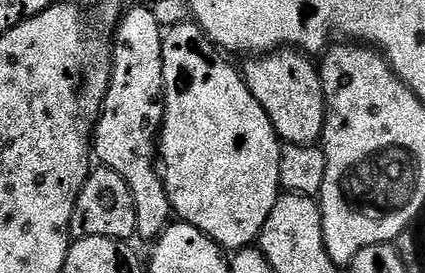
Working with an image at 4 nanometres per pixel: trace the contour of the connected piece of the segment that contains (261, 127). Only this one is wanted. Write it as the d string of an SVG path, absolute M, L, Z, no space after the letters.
M193 20L182 22L179 26L172 27L171 30L169 27L165 31L162 39L162 75L164 76L162 92L166 100L166 115L162 121L160 135L160 166L164 171L164 181L166 191L170 197L171 211L181 221L200 228L200 232L208 235L216 245L222 247L223 251L237 252L253 247L257 243L258 236L264 228L264 220L268 220L268 215L272 213L272 208L276 204L278 195L282 190L280 184L280 156L282 155L284 143L279 138L268 112L264 112L264 108L260 108L260 100L256 100L256 96L252 96L252 92L248 88L245 77L240 73L239 67L237 70L229 60L231 61L223 51L214 45L214 41L200 29L198 23Z

